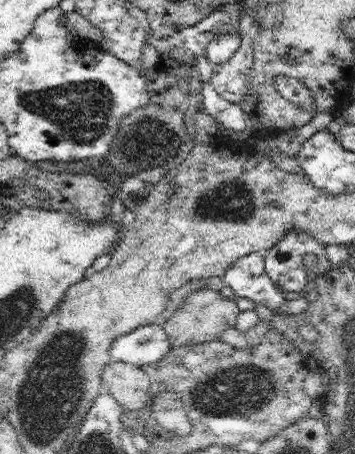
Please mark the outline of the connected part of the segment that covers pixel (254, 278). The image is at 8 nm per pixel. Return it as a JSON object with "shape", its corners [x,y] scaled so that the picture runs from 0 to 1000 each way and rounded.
{"shape":[[[713,555],[673,570],[654,588],[639,593],[628,615],[631,626],[648,632],[668,654],[707,659],[721,672],[741,672],[769,685],[769,689],[797,689],[803,696],[811,692],[803,683],[789,683],[808,661],[797,656],[800,641],[792,641],[792,637],[780,632],[780,626],[752,606],[749,593],[744,590],[741,559]]]}

